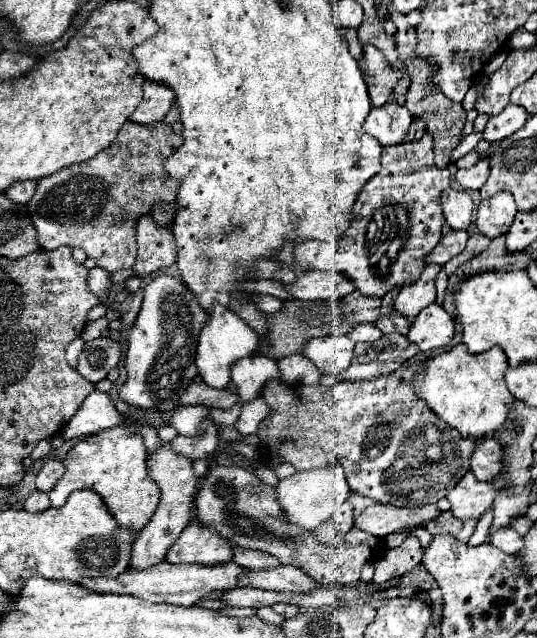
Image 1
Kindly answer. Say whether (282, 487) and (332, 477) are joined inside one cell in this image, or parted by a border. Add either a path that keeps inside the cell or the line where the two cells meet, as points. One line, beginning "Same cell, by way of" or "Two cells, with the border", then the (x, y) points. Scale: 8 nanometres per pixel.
Same cell, by way of (307, 484)

